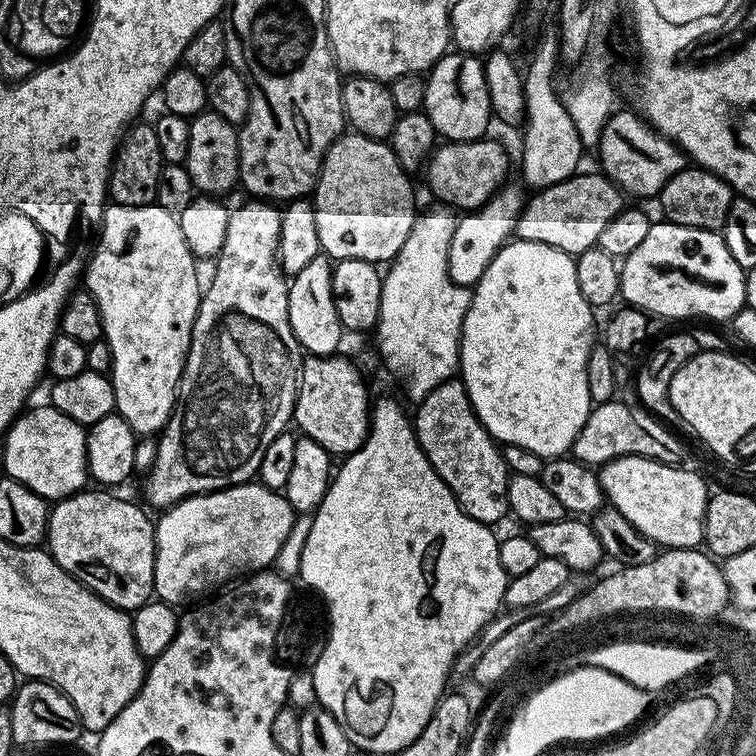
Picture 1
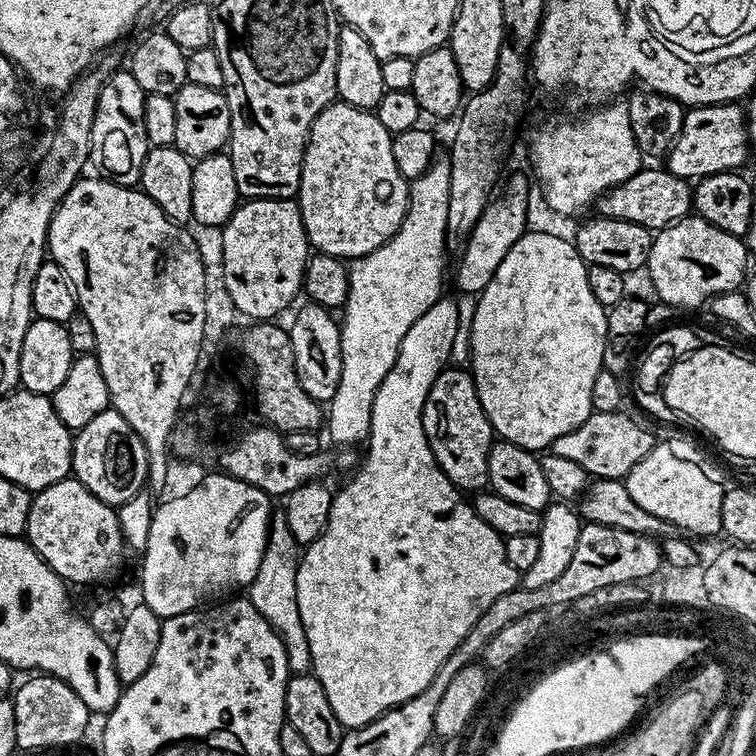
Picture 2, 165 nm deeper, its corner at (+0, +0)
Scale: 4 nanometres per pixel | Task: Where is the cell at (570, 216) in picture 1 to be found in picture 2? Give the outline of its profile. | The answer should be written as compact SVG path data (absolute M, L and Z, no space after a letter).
M644 166L633 177L604 193L598 200L598 212L606 218L618 218L649 230L659 230L678 223L693 211L692 189L693 185L689 181L678 178L667 167Z

